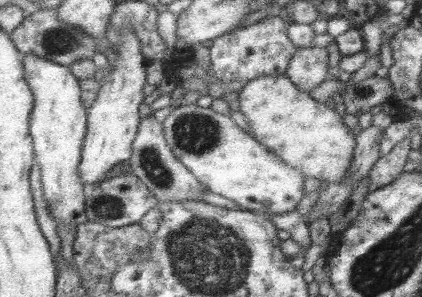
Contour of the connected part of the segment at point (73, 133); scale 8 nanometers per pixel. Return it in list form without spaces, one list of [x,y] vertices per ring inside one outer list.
[[[29,53],[26,56],[27,79],[36,98],[32,119],[32,135],[36,143],[38,164],[42,168],[44,197],[50,204],[50,211],[58,225],[79,225],[90,220],[88,216],[87,183],[83,180],[79,167],[82,166],[84,147],[90,130],[90,111],[86,107],[80,77],[69,66],[45,59],[43,55]]]

